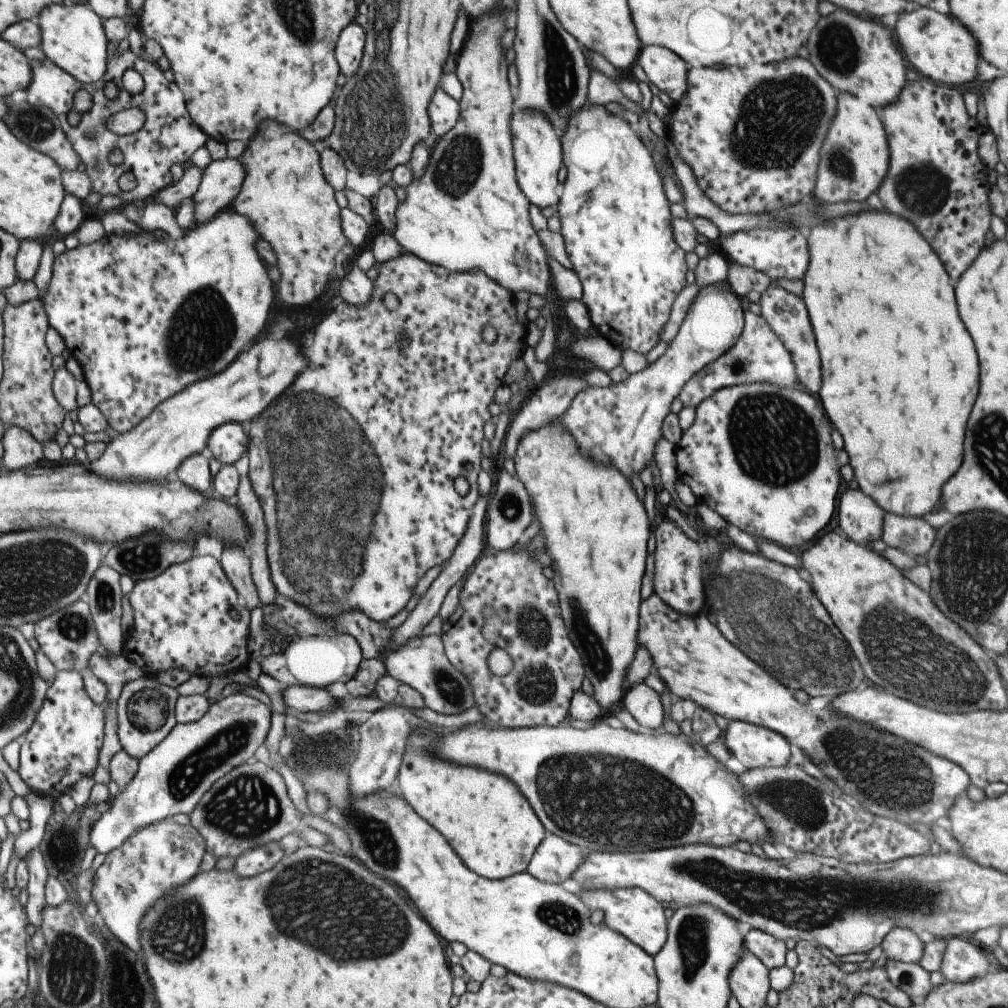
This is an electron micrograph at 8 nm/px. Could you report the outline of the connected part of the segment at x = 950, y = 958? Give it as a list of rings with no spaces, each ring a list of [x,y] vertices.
[[[959,937],[943,939],[943,942],[945,950],[938,971],[946,981],[965,984],[977,976],[983,976],[992,963],[988,954]]]

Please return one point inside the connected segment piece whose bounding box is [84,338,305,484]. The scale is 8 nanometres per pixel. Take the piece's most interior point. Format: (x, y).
(177, 427)

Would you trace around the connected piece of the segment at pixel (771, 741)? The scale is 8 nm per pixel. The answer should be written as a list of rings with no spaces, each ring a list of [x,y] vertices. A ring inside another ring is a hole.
[[[729,720],[722,737],[727,750],[746,770],[785,766],[789,760],[791,745],[775,730],[741,720]]]

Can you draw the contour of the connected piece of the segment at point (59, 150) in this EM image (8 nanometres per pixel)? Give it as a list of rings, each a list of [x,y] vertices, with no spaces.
[[[7,100],[7,118],[5,124],[9,128],[9,132],[19,140],[33,148],[45,156],[49,156],[61,170],[75,170],[79,167],[79,158],[73,152],[73,147],[69,144],[69,140],[62,134],[61,126],[55,118],[55,114],[45,108],[45,106],[31,106],[29,102],[24,101],[20,104],[14,104],[11,100]]]

